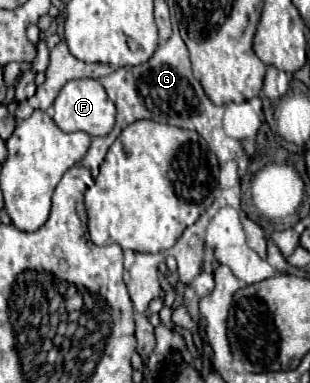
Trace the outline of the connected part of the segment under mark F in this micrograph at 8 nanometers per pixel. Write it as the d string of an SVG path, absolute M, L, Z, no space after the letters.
M74 79L68 81L56 101L54 101L54 121L56 125L70 133L70 131L86 131L92 137L104 137L112 131L114 127L114 117L116 117L116 107L106 95L106 89L96 81L96 79Z

